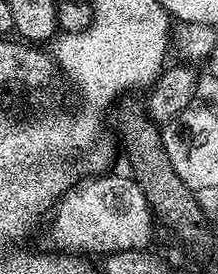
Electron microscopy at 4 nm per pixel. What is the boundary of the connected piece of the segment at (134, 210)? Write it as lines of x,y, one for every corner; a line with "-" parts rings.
94,174
79,179
53,205
49,213
51,249
62,254
90,254
86,252
123,252
149,249
154,240
156,217
147,198
133,179
122,176

